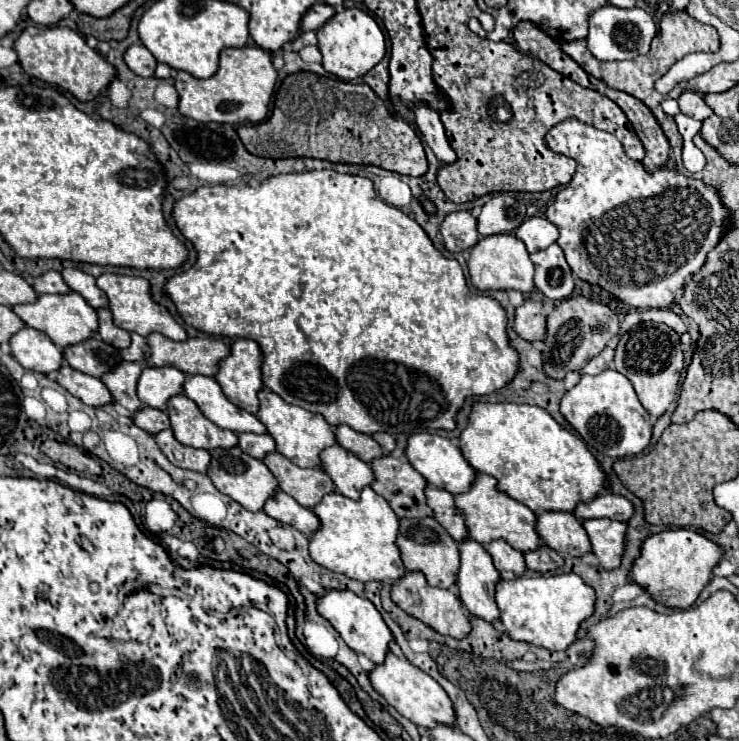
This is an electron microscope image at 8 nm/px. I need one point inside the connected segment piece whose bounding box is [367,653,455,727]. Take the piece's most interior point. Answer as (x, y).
(415, 695)

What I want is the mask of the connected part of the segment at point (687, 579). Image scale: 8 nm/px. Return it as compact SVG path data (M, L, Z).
M667 529L651 535L641 545L641 555L633 561L629 569L629 581L647 589L647 593L669 607L687 609L695 603L703 587L711 579L711 571L721 559L723 549L691 529Z

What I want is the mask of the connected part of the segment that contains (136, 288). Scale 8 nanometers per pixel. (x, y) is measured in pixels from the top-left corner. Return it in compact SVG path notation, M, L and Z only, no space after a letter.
M105 273L105 275L99 275L97 277L97 287L101 291L105 291L107 299L109 299L109 309L113 313L113 323L129 333L139 333L143 337L147 337L149 333L157 331L173 341L185 341L187 339L187 333L185 329L169 315L167 309L163 309L161 305L157 305L153 299L151 299L151 293L149 293L149 283L141 277L125 277L125 275L113 275L113 273Z

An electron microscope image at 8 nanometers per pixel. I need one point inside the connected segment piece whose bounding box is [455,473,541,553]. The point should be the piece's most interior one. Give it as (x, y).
(489, 514)

